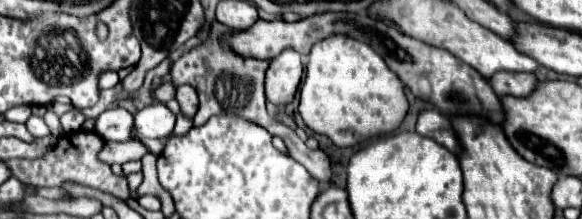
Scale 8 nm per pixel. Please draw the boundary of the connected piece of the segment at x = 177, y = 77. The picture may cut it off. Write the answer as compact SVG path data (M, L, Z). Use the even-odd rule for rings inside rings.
M214 21L210 25L210 35L196 47L192 47L188 53L184 53L178 61L174 61L172 65L172 81L174 83L188 83L192 85L196 91L198 91L198 97L200 97L200 107L198 107L198 113L194 117L194 125L202 125L206 123L212 115L238 115L238 117L244 117L246 121L252 121L260 127L266 127L272 135L280 135L288 153L298 161L302 163L308 173L318 179L320 183L330 183L332 179L332 169L330 169L330 159L328 155L322 151L322 149L308 149L304 141L298 139L298 135L286 127L284 123L276 121L274 117L268 115L266 111L266 97L264 97L264 75L266 75L266 69L270 65L270 61L262 61L262 59L248 59L248 57L242 57L238 53L234 53L228 45L222 43L222 37L224 35L232 35L236 33L234 29Z

